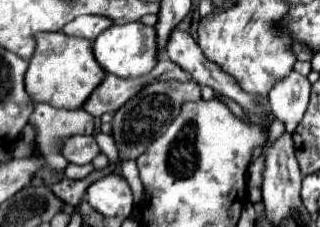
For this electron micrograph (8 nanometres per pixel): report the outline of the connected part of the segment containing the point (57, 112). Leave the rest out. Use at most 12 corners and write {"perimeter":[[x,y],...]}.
{"perimeter":[[35,103],[29,123],[37,147],[55,173],[68,164],[61,139],[93,135],[85,109]]}

